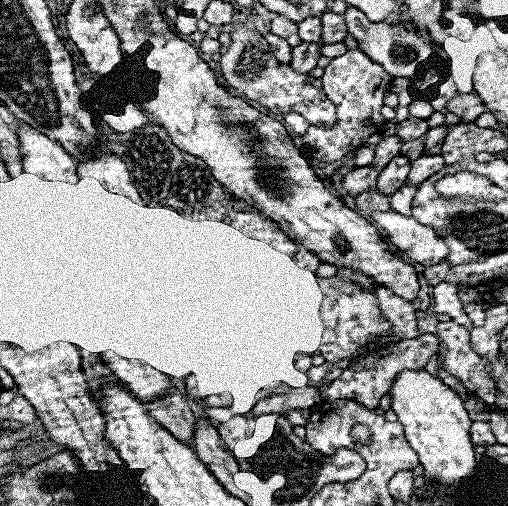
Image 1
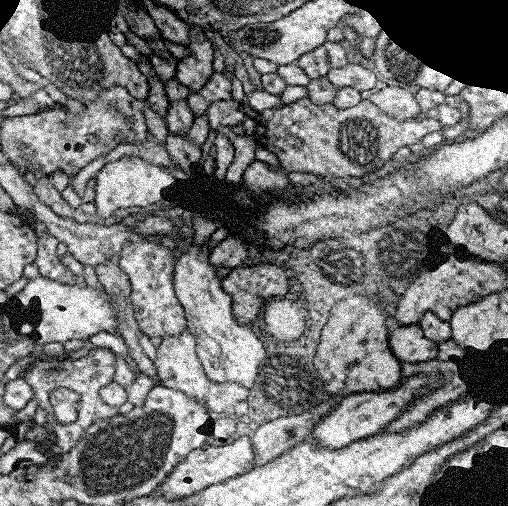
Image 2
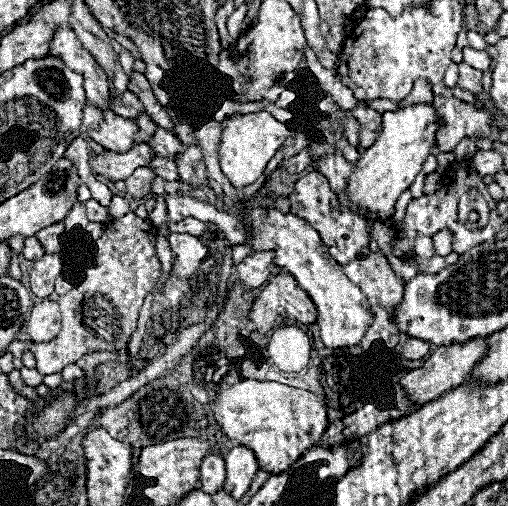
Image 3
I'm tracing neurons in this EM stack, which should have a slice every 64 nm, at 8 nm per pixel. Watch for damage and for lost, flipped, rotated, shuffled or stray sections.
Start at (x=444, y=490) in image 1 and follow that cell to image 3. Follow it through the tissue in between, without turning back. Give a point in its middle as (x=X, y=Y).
(x=388, y=168)

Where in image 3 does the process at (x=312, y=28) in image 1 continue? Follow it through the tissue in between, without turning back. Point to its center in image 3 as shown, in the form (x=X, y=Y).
(x=32, y=248)

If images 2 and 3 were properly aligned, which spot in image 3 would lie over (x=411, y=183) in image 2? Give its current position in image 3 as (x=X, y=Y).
(x=105, y=381)

